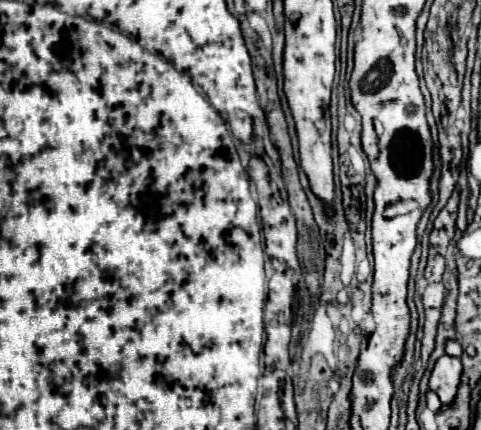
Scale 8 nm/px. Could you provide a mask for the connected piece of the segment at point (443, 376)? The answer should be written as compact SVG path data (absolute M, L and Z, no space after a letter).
M442 356L430 376L430 390L438 394L442 404L452 406L458 386L460 386L460 376L462 376L462 362L460 358L452 356Z

